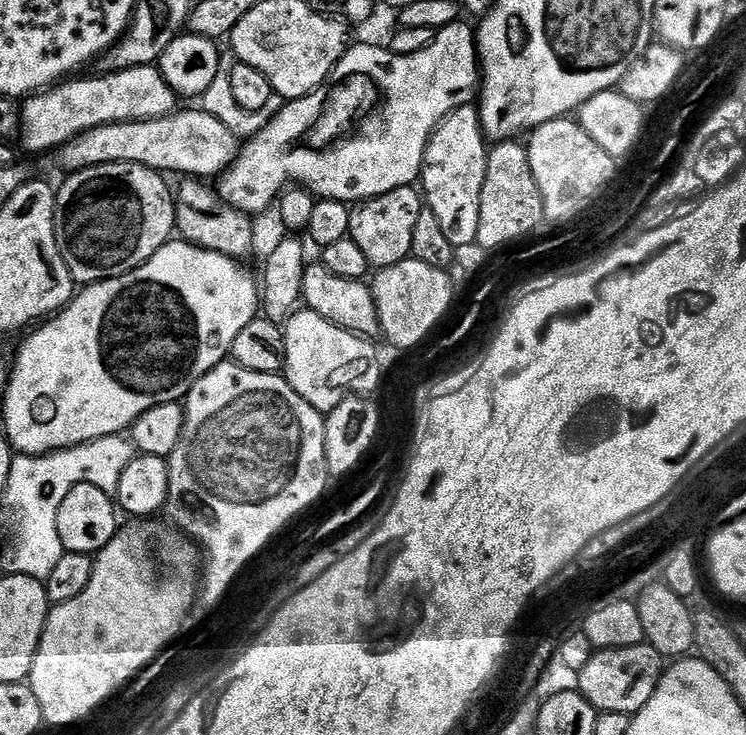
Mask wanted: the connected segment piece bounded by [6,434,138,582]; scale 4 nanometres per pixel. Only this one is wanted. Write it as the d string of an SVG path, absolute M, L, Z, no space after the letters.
M121 434L64 448L61 452L47 452L45 456L13 455L6 493L6 499L16 511L16 521L12 524L11 571L21 576L32 576L41 582L47 581L62 554L58 510L62 510L62 502L66 502L68 485L93 484L103 492L115 494L120 488L124 471L137 454L133 441Z

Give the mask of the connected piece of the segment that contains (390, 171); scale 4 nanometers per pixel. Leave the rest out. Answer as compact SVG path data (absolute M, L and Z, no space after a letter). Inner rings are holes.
M457 22L439 29L436 33L436 40L430 42L430 46L426 46L426 50L420 50L418 54L398 54L393 52L391 47L384 46L379 48L376 44L358 44L355 43L347 52L347 54L336 64L336 69L330 77L331 83L327 87L320 87L316 92L309 96L298 98L297 100L289 100L283 105L280 112L273 119L273 127L280 128L283 124L289 124L290 127L285 130L284 136L292 144L283 144L280 140L272 140L260 153L256 156L256 165L248 172L248 177L244 180L244 185L240 188L240 196L233 195L231 197L232 204L236 208L241 208L249 214L263 214L271 206L279 201L282 193L289 186L303 186L309 192L315 194L317 197L326 200L338 200L343 202L363 202L365 200L372 200L376 196L386 194L395 188L406 188L415 185L421 179L424 171L424 155L428 150L428 142L432 138L432 133L439 128L440 123L450 115L455 108L461 108L464 104L473 103L474 97L477 95L478 89L482 84L482 68L478 63L478 36L472 28L465 22ZM300 136L304 140L316 139L320 143L320 165L316 168L316 173L311 176L308 173L308 156L304 152L300 152L300 148L296 143L299 142Z

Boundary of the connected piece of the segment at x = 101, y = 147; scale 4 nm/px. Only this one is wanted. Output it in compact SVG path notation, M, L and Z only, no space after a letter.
M175 111L174 114L150 120L118 121L116 124L100 125L96 129L74 137L64 145L62 155L69 173L80 172L83 168L93 168L99 164L141 164L147 168L154 168L161 174L181 172L184 178L212 178L219 172L227 173L237 160L232 152L241 155L242 144L235 132L227 128L218 118L206 111L197 112Z

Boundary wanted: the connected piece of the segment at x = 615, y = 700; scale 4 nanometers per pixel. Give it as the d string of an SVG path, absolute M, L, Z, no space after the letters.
M647 642L625 648L606 648L597 651L578 674L578 680L580 680L578 691L593 704L599 713L617 712L632 716L641 712L646 702L654 698L660 685L660 677L665 671L665 657Z

